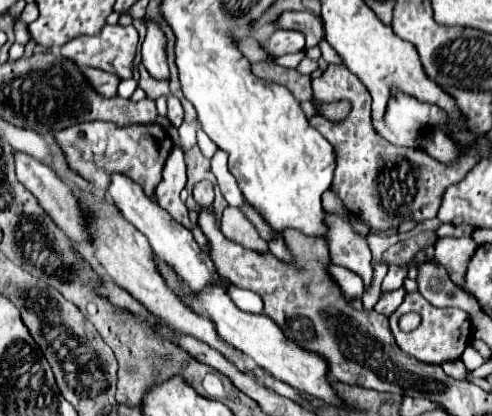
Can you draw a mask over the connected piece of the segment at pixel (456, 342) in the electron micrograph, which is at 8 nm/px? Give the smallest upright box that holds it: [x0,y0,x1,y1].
[390,291,470,365]

